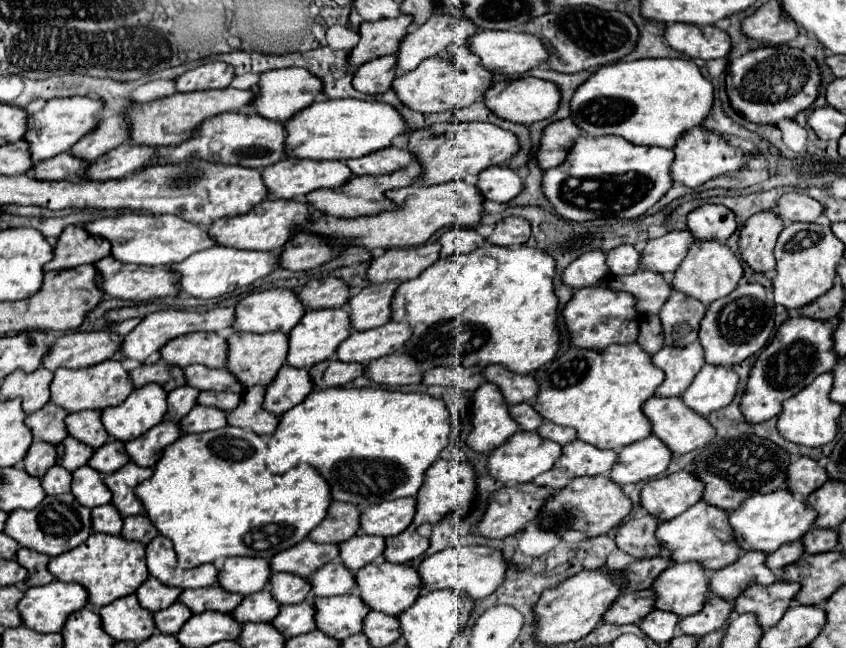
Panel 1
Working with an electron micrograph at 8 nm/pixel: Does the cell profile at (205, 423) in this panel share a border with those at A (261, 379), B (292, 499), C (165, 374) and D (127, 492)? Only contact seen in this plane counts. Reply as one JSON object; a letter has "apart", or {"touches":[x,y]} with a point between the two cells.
{"A":"apart","B":{"touches":[204,431]},"C":"apart","D":"apart"}

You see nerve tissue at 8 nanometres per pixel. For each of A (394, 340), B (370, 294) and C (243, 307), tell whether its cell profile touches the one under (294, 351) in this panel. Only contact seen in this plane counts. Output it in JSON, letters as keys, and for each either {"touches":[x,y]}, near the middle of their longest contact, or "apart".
{"A":{"touches":[341,342]},"B":{"touches":[348,318]},"C":{"touches":[296,323]}}

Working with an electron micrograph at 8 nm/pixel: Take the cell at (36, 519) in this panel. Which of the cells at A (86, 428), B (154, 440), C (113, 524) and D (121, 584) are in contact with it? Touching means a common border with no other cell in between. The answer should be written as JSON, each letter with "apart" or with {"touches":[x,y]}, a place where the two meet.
{"A":"apart","B":"apart","C":{"touches":[91,521]},"D":{"touches":[73,548]}}

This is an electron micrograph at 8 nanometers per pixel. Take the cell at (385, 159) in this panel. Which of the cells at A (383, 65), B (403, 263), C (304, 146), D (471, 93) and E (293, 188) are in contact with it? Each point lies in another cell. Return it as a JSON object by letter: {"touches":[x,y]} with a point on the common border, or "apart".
{"A":"apart","B":"apart","C":{"touches":[369,153]},"D":"apart","E":{"touches":[349,167]}}

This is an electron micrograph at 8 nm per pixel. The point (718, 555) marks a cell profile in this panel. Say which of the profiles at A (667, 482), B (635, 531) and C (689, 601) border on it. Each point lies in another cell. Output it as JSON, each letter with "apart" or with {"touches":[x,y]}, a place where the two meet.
{"A":{"touches":[680,513]},"B":{"touches":[657,539]},"C":{"touches":[693,561]}}

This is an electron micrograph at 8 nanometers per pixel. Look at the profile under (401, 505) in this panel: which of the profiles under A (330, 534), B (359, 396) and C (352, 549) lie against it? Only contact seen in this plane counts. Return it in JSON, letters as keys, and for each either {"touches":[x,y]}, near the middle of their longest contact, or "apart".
{"A":{"touches":[359,520]},"B":{"touches":[387,500]},"C":{"touches":[372,535]}}

